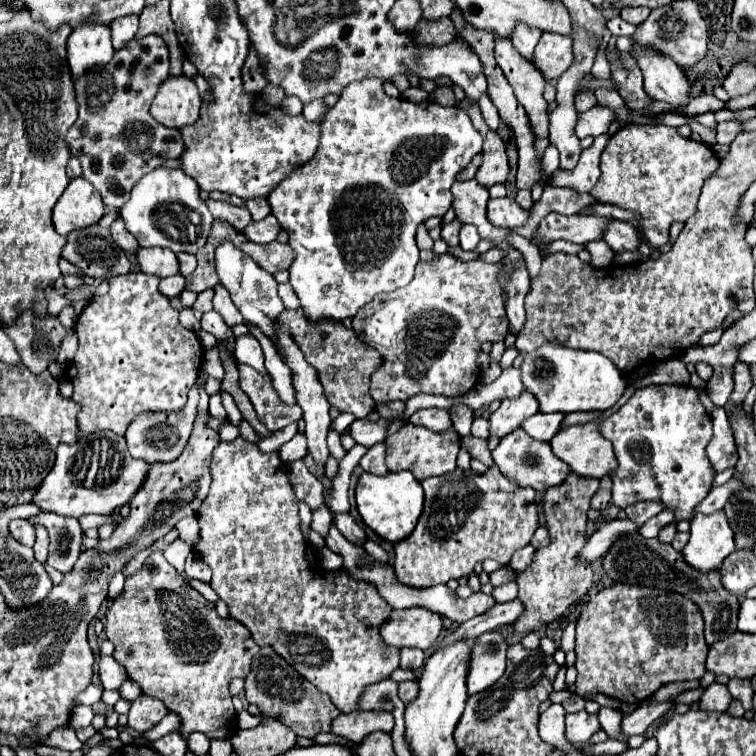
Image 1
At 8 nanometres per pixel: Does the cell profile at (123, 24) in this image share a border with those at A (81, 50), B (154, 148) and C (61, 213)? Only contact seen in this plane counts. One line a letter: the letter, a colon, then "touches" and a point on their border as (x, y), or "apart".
A: touches (111, 38)
B: touches (125, 46)
C: apart

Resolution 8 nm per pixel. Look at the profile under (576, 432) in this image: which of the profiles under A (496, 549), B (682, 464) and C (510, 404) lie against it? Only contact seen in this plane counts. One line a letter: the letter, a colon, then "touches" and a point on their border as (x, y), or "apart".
A: apart
B: touches (611, 445)
C: apart

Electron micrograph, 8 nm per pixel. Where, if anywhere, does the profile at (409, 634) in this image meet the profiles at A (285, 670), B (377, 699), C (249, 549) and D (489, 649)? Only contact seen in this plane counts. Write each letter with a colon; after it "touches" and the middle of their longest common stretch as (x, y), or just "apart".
A: apart
B: apart
C: touches (380, 635)
D: apart

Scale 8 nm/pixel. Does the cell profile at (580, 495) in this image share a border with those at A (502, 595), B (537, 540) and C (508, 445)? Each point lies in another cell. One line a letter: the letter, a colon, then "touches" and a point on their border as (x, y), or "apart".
A: touches (517, 587)
B: touches (548, 536)
C: touches (559, 484)

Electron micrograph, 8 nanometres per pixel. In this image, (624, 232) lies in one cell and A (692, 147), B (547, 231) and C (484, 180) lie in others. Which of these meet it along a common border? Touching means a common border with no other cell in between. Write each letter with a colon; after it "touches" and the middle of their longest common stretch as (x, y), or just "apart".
A: touches (640, 234)
B: touches (606, 228)
C: apart

